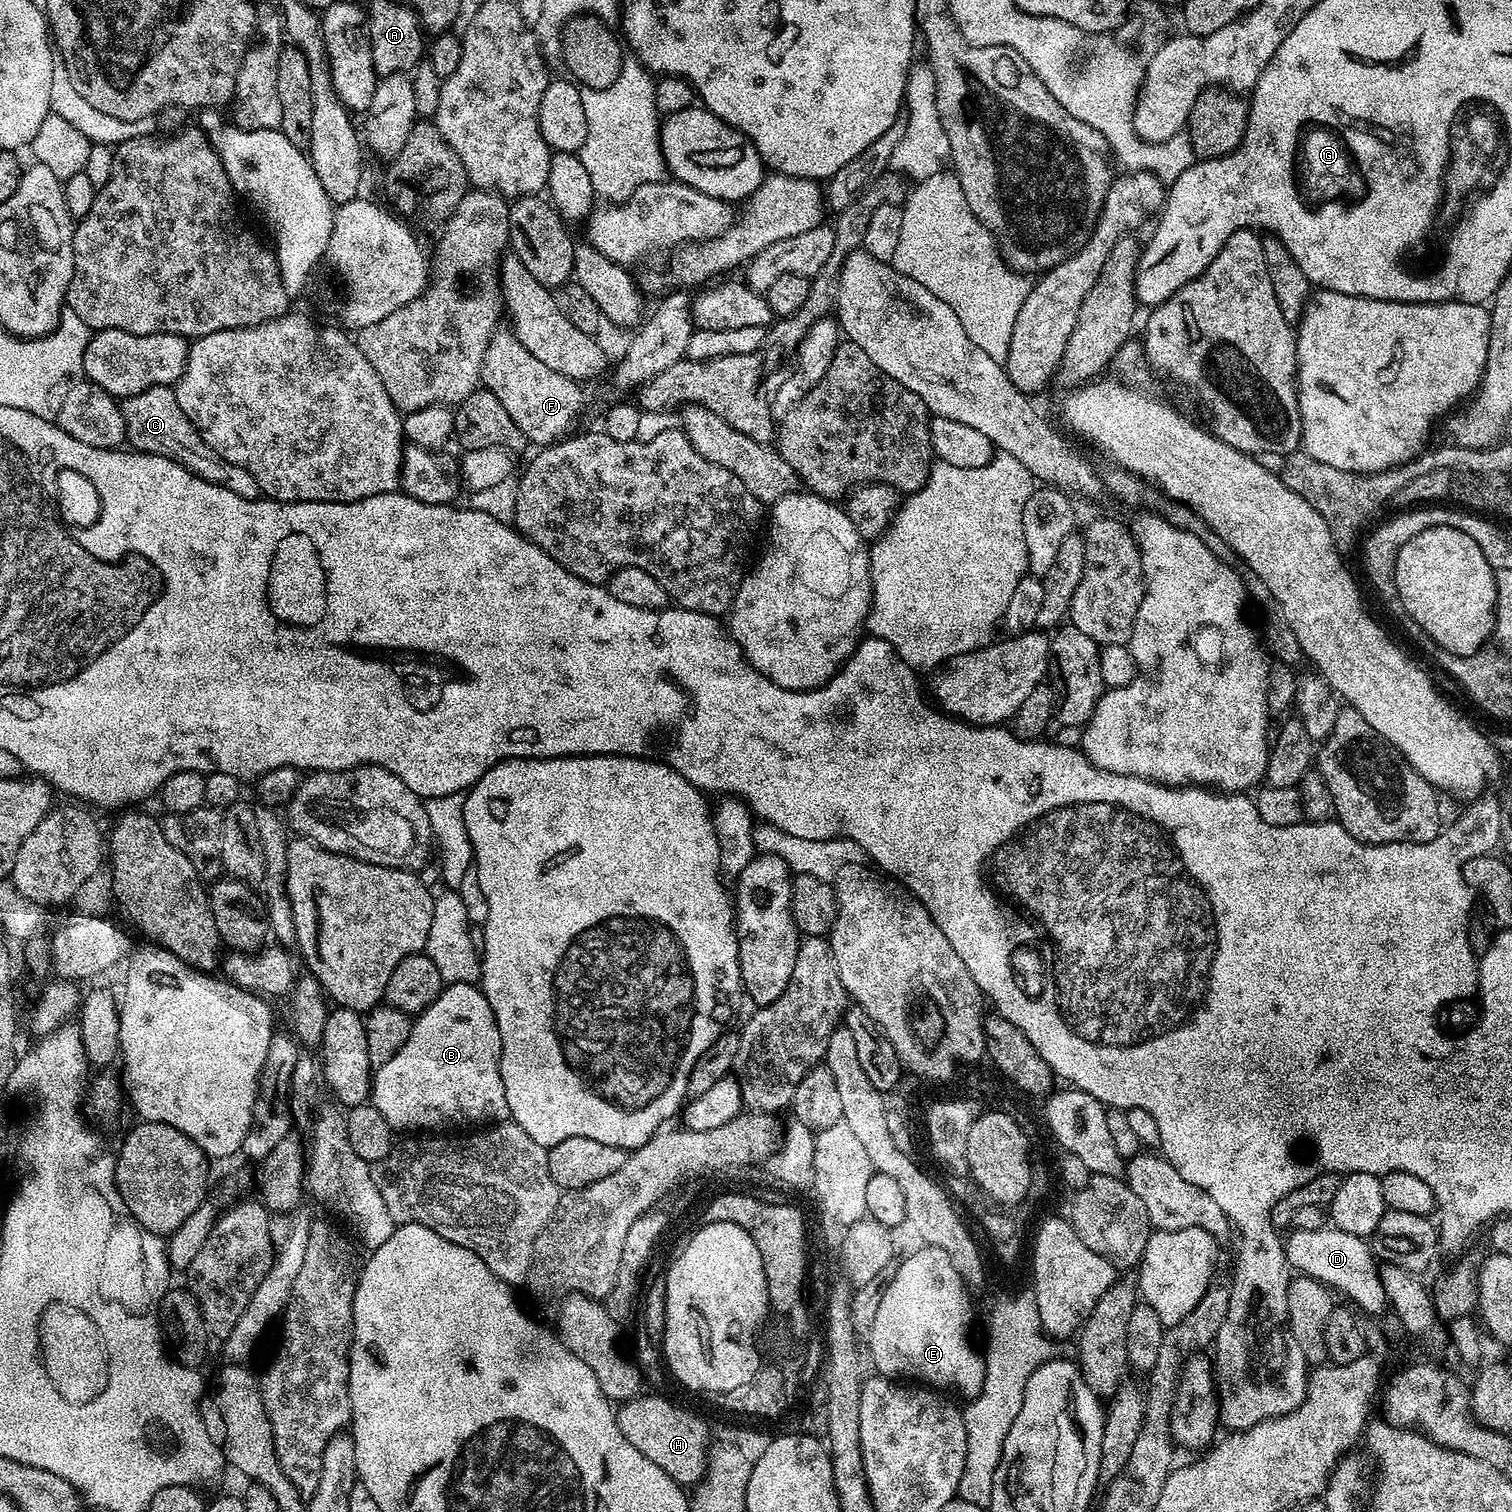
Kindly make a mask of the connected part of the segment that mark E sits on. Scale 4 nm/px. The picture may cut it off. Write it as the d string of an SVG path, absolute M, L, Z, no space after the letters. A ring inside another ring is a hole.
M920 1246L900 1265L895 1265L896 1273L892 1281L884 1288L880 1301L876 1304L876 1313L872 1316L872 1329L868 1332L868 1348L872 1351L872 1364L881 1377L917 1376L917 1381L937 1389L952 1387L967 1398L974 1398L984 1384L983 1355L960 1356L960 1320L968 1316L969 1289L964 1280L954 1270L953 1263L942 1250L929 1246Z

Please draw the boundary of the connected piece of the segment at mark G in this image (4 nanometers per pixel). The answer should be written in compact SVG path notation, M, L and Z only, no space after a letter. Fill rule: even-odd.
M1308 116L1308 120L1296 124L1296 140L1292 143L1292 192L1296 192L1296 200L1300 200L1300 208L1304 208L1308 216L1320 216L1320 212L1328 212L1328 208L1356 212L1360 204L1367 202L1369 190L1366 166L1360 164L1358 149L1352 148L1352 140L1344 136L1344 128L1336 128L1336 124L1328 124L1328 120L1316 120L1316 116Z

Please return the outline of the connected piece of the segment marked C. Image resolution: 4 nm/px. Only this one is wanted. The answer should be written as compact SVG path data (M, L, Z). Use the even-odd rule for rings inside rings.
M169 385L154 386L142 390L142 394L127 397L123 401L124 421L128 431L127 443L137 452L149 452L151 456L169 456L183 468L188 468L211 484L222 486L238 498L255 500L261 495L258 482L250 470L237 464L226 462L209 444L200 437L200 431L186 418L186 414L176 405L175 391Z

